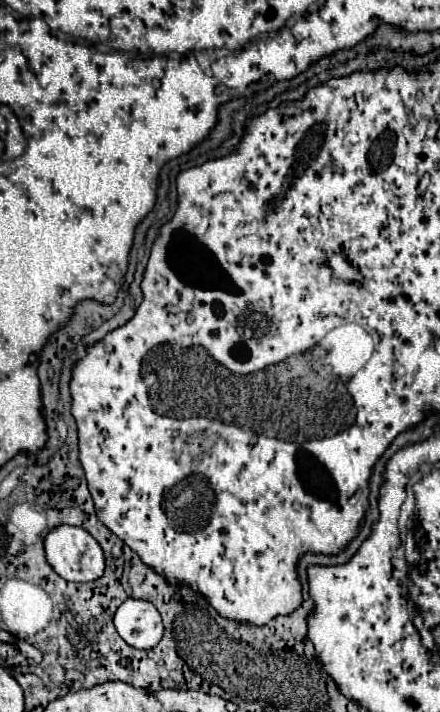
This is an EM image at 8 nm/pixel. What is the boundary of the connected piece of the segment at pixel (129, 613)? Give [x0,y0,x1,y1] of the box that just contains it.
[114,600,164,650]

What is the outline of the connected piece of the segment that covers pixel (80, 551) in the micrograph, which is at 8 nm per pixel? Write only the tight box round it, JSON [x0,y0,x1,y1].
[44,524,106,582]

